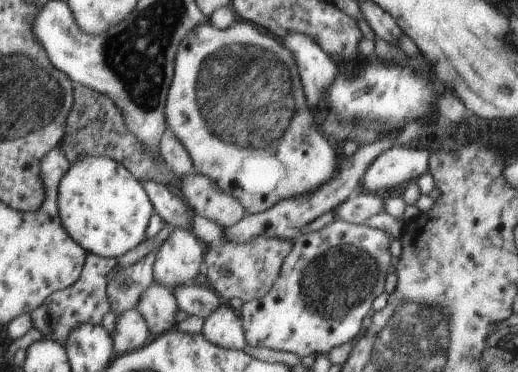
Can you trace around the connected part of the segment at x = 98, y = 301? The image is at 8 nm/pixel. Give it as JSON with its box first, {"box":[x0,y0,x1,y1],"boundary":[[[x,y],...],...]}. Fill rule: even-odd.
{"box":[31,254,116,345],"boundary":[[[88,254],[82,277],[73,286],[69,286],[63,291],[55,291],[46,299],[45,303],[31,312],[33,327],[37,331],[41,331],[42,339],[55,339],[55,341],[65,345],[69,333],[77,325],[81,325],[81,323],[100,325],[105,313],[110,311],[109,297],[106,294],[107,277],[109,277],[109,273],[113,273],[113,268],[116,265],[116,258]]]}

